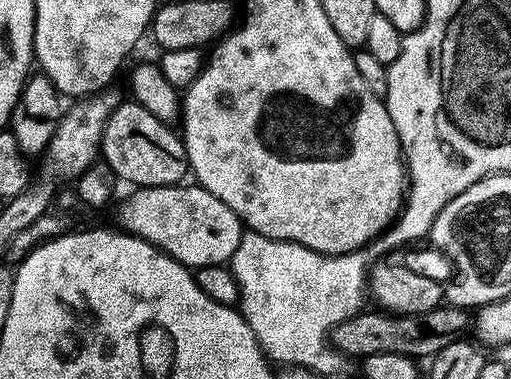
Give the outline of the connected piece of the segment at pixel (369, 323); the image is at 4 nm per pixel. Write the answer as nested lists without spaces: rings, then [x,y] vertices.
[[[441,304],[424,314],[392,314],[360,312],[341,320],[330,332],[329,341],[340,354],[348,359],[362,360],[375,353],[401,353],[410,356],[434,356],[445,344],[456,341],[463,329],[468,329],[469,314],[454,304]]]

